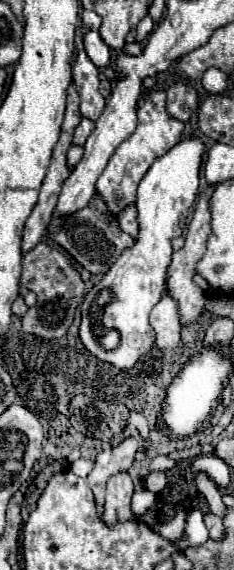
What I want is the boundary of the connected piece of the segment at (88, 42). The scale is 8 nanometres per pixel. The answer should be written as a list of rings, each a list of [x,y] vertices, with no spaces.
[[[90,29],[84,33],[84,51],[86,55],[90,57],[90,61],[96,65],[96,67],[106,67],[112,63],[112,57],[110,57],[110,47],[106,47],[106,43],[102,41],[100,33],[96,29]]]

